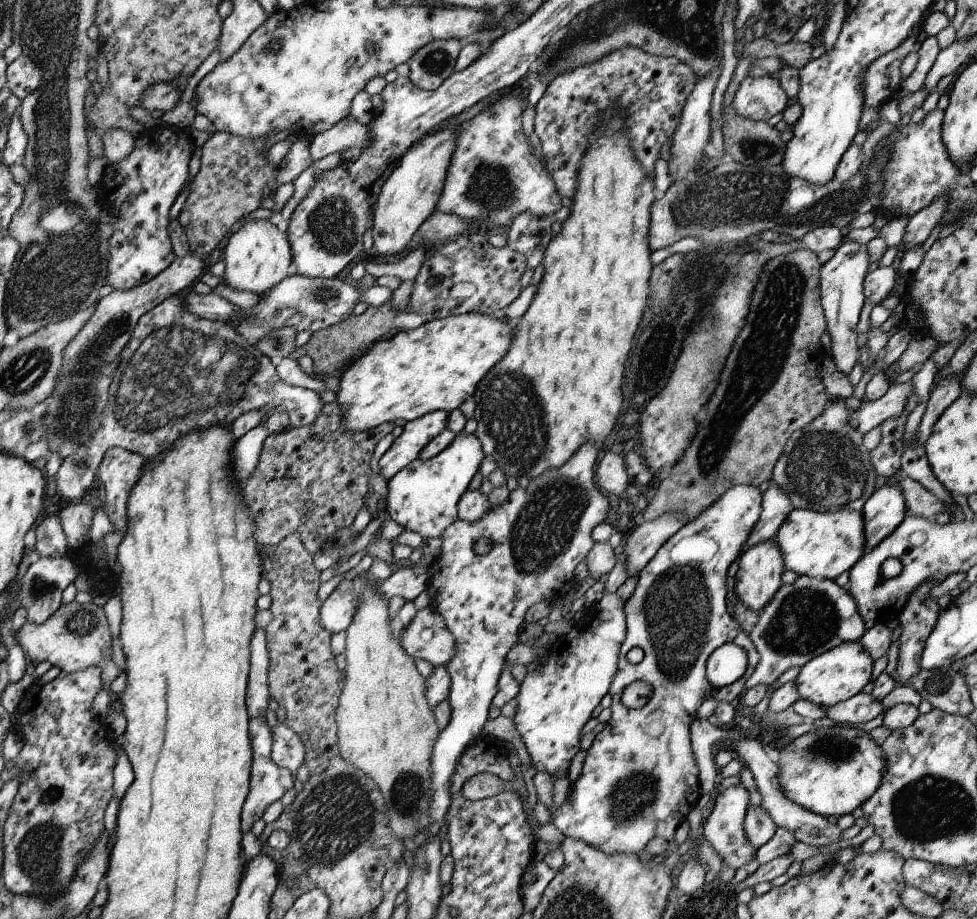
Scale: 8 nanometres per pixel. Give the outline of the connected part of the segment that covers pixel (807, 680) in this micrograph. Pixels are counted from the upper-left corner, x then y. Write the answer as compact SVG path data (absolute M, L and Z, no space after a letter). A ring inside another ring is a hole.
M846 642L808 662L795 680L802 701L830 707L859 694L872 681L873 663L868 650L858 642Z

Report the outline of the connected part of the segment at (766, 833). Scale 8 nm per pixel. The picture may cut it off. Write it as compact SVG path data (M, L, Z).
M761 805L749 806L743 826L747 841L756 850L769 842L777 830L770 814Z

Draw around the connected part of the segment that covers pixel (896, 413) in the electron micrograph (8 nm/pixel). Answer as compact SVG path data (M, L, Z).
M912 381L890 385L888 392L879 400L862 402L861 407L853 412L850 425L865 435L887 419L899 418L913 393L915 387Z

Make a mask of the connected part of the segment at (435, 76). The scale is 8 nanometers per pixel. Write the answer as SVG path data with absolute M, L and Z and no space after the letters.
M457 39L426 44L408 62L409 80L424 91L437 90L453 74L461 49Z

